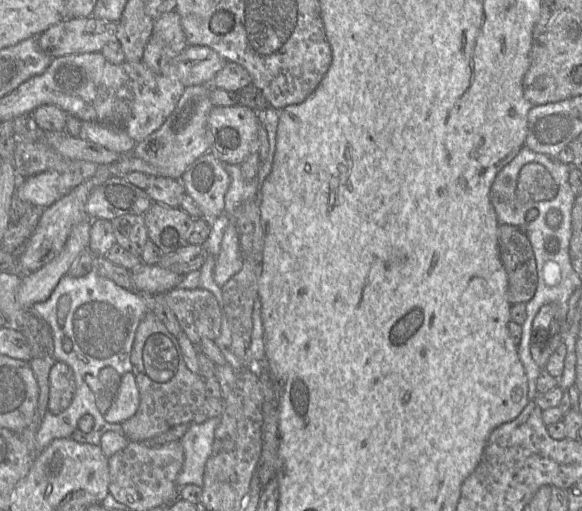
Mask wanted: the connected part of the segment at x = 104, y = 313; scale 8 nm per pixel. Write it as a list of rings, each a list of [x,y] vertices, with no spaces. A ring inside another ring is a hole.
[[[94,269],[82,277],[64,275],[46,301],[32,306],[31,312],[51,328],[55,360],[71,367],[76,385],[73,399],[66,410],[57,415],[46,411],[36,436],[39,452],[59,438],[71,437],[76,442],[98,446],[106,432],[124,434],[121,424],[108,423],[99,412],[85,376],[89,374],[96,378],[105,367],[112,367],[121,377],[132,372],[130,353],[137,328],[148,310],[148,299],[101,277]],[[84,415],[91,415],[94,419],[93,429],[89,433],[81,432],[77,427]]]

